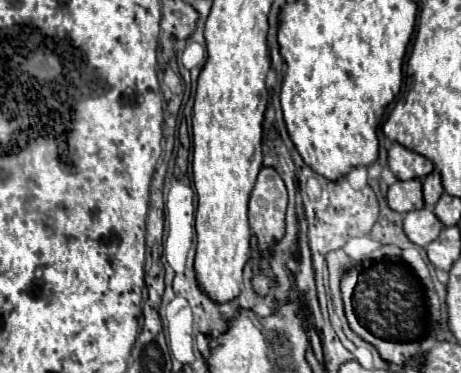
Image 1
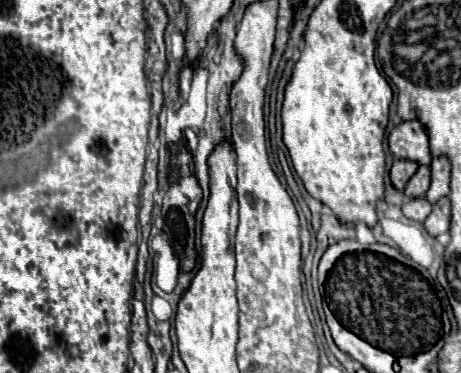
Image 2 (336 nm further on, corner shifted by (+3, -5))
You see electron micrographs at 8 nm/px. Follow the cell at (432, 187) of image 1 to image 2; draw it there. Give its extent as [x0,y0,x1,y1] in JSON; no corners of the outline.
[404,165,430,197]

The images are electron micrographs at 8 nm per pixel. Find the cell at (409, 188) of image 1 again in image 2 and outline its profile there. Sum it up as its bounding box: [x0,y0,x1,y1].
[390,159,418,191]

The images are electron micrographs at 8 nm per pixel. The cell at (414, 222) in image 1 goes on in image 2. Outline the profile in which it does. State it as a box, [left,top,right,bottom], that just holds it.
[402,197,432,223]

